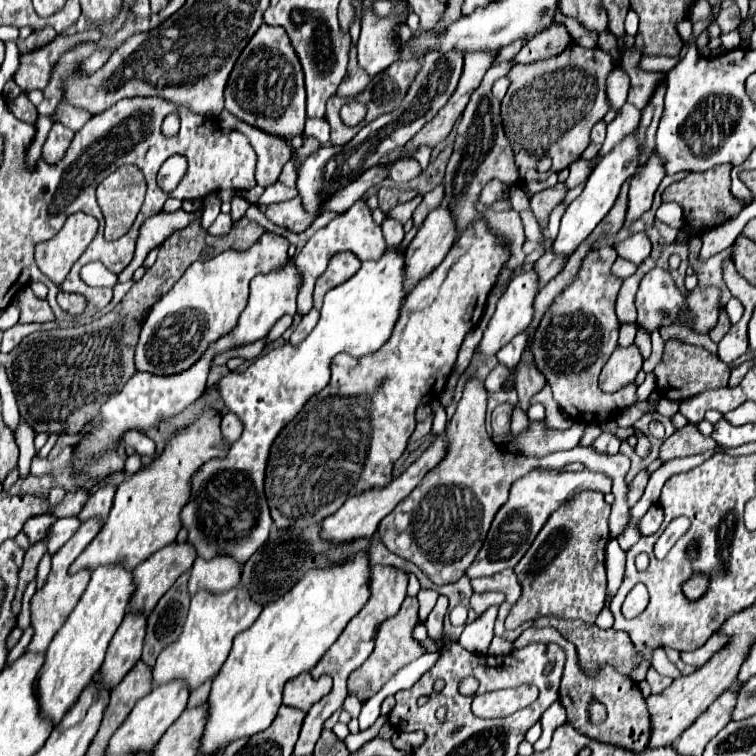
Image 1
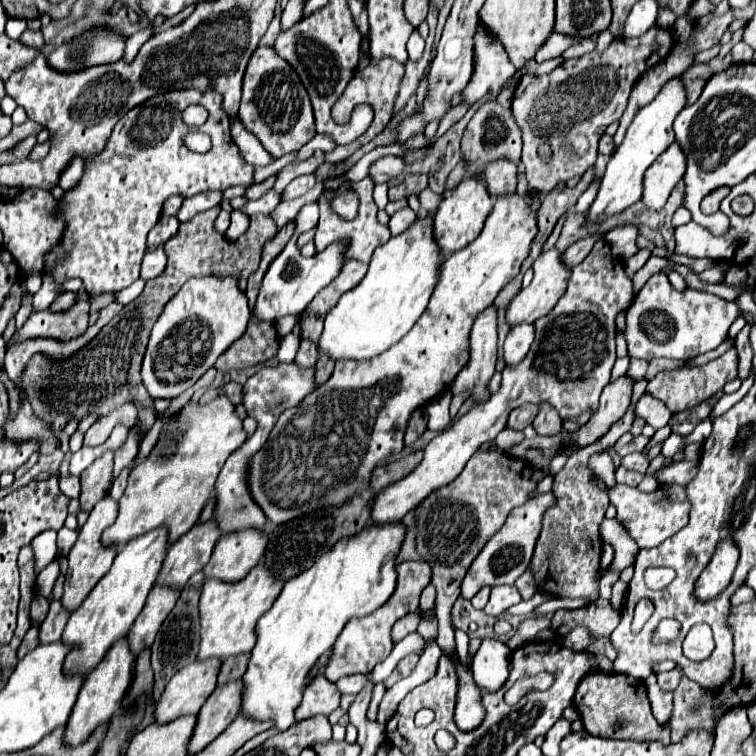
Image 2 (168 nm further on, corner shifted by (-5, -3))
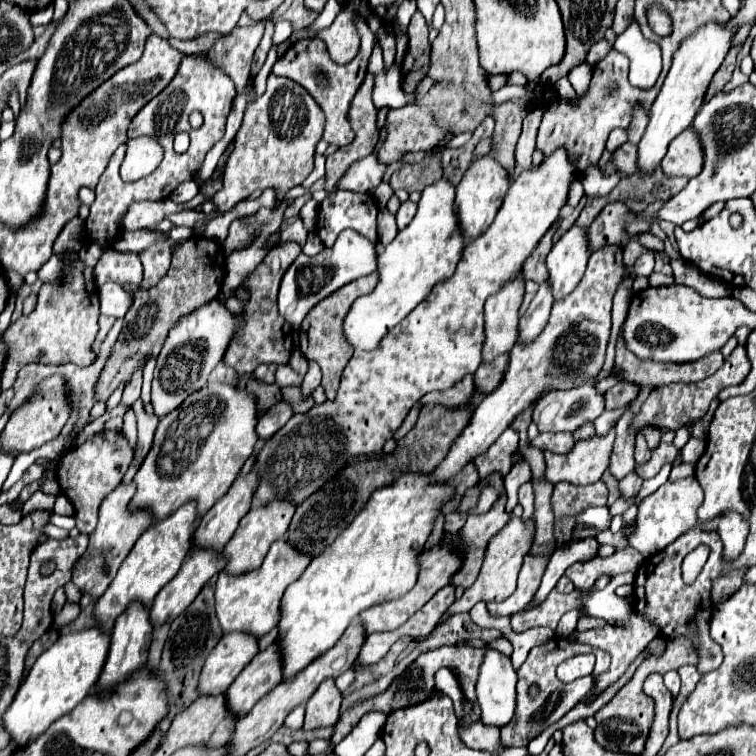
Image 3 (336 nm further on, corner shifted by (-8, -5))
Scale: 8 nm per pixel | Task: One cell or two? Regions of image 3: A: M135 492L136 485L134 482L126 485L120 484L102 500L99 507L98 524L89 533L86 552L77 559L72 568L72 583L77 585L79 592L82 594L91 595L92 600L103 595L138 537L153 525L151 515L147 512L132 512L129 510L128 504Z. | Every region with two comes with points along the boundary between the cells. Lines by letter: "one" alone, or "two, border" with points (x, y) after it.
A: one

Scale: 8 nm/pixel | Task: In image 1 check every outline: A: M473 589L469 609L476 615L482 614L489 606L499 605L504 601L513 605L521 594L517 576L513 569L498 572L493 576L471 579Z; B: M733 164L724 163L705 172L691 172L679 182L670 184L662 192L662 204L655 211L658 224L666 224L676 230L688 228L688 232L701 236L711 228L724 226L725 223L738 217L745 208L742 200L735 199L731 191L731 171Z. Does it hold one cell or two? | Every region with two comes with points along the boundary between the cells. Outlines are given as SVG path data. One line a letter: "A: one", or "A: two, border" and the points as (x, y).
A: two, border (473, 592), (497, 590), (503, 595), (505, 600)
B: two, border (662, 203), (677, 203), (681, 207), (684, 225)

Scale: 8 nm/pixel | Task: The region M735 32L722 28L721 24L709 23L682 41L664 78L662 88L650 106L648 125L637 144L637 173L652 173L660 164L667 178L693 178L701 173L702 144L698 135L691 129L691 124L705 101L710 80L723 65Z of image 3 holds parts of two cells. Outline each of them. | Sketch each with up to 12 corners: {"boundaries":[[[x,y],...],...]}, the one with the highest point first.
{"boundaries":[[[709,23],[682,41],[637,144],[652,173],[691,128],[735,32]],[[693,129],[671,141],[662,158],[667,178],[697,177],[702,144]]]}

